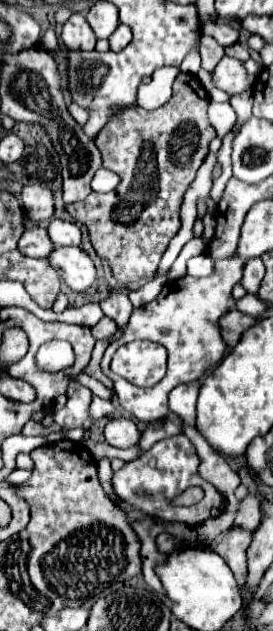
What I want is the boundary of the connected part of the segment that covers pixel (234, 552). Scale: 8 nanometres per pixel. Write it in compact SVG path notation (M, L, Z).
M228 528L212 542L212 550L220 554L234 572L238 588L246 588L246 578L248 578L246 552L250 542L252 542L252 532L242 528Z

